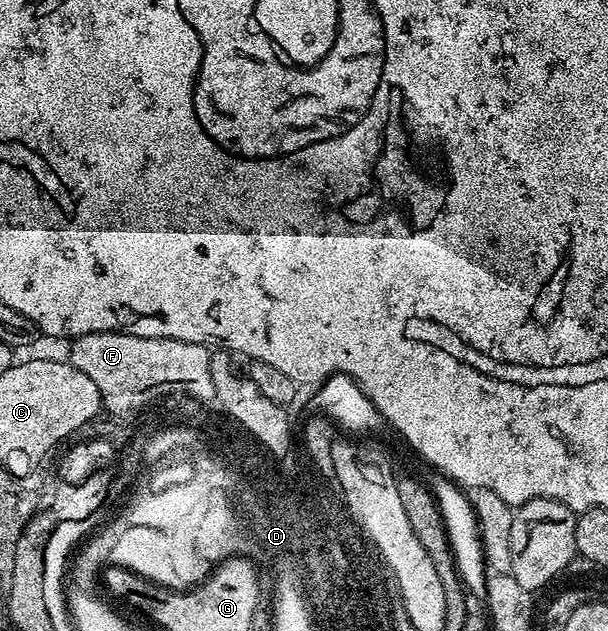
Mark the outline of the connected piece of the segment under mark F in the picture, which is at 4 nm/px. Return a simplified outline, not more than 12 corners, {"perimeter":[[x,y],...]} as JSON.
{"perimeter":[[122,332],[78,336],[68,363],[111,406],[111,380],[177,378],[195,342]]}

